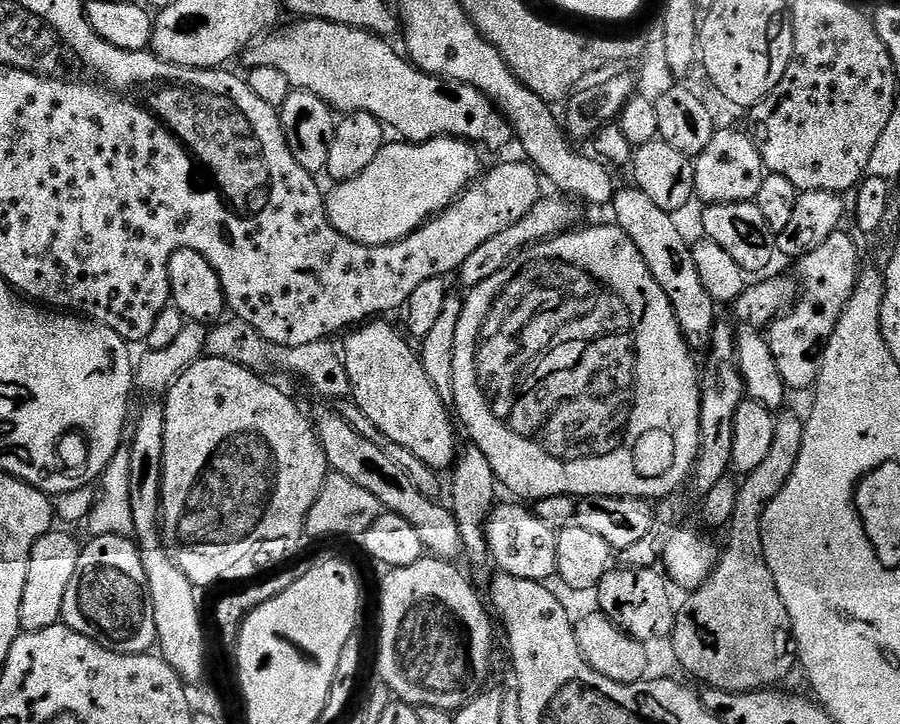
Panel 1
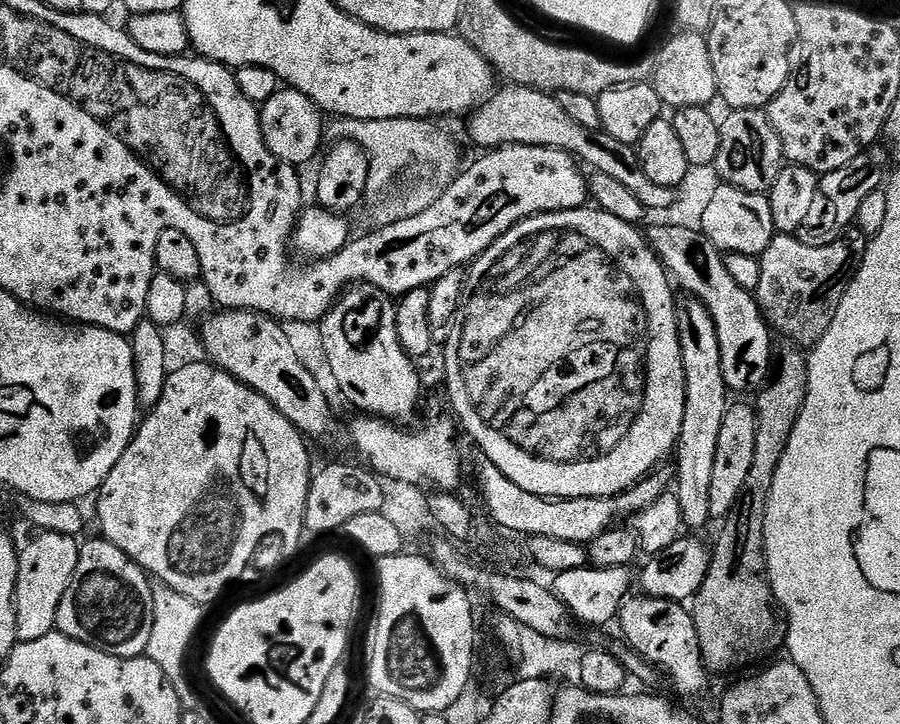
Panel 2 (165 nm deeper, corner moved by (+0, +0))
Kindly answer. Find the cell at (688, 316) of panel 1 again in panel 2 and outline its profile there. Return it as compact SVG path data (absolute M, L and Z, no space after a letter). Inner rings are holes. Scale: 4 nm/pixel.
M687 294L681 295L676 301L676 325L682 350L686 406L682 414L682 430L678 434L674 449L674 491L678 506L682 506L684 528L700 530L696 528L706 527L713 519L710 514L710 477L714 475L714 453L718 450L722 418L726 418L726 410L730 407L730 389L723 382L714 320L703 302Z

